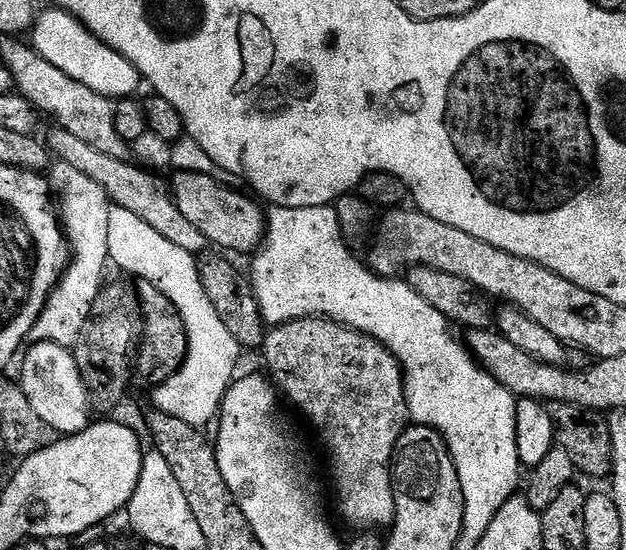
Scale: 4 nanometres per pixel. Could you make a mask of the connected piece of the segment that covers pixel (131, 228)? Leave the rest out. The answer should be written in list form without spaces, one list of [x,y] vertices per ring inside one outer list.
[[[117,206],[112,208],[108,235],[109,263],[111,265],[122,264],[123,270],[131,272],[134,278],[146,280],[152,286],[156,286],[156,290],[160,290],[160,294],[164,294],[168,298],[168,302],[172,302],[172,306],[176,306],[176,310],[184,322],[184,330],[188,334],[188,354],[185,362],[182,363],[182,369],[153,389],[153,407],[180,422],[188,422],[188,426],[199,430],[205,429],[205,424],[210,419],[211,423],[219,415],[226,391],[230,389],[236,379],[236,373],[239,371],[237,368],[240,346],[236,342],[236,338],[232,338],[228,326],[224,326],[224,322],[220,322],[220,314],[216,314],[216,306],[212,306],[208,294],[204,294],[204,286],[200,282],[198,273],[199,261],[196,259],[195,253],[180,250],[180,246],[172,246],[172,242],[168,242],[168,238],[164,238],[152,226],[148,226],[148,222],[134,216],[127,208]]]

